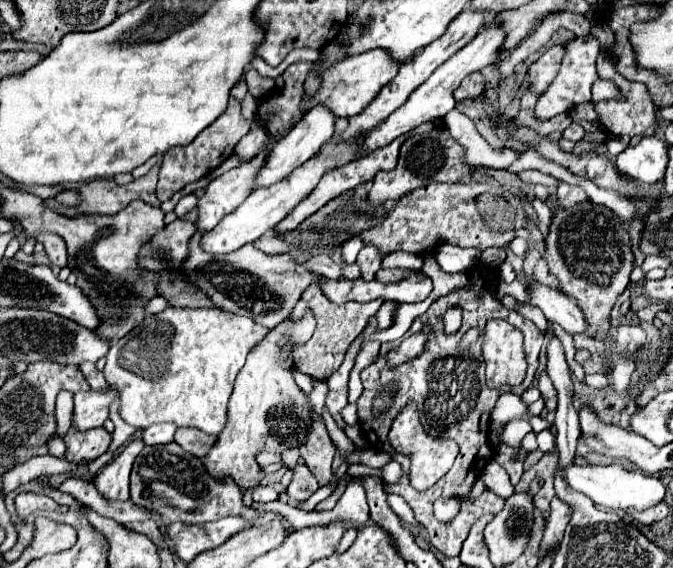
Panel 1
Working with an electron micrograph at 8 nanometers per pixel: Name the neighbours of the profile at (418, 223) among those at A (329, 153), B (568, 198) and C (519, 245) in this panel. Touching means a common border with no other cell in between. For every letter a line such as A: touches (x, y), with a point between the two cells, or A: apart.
A: apart
B: apart
C: touches (515, 235)

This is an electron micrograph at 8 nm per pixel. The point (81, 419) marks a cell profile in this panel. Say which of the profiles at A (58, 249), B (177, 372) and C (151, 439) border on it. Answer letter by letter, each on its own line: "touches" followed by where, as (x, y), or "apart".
A: apart
B: touches (116, 391)
C: apart

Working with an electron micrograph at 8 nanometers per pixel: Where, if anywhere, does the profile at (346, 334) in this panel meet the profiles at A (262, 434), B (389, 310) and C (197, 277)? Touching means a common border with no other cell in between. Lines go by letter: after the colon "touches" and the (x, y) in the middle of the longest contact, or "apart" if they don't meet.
A: touches (314, 326)
B: touches (378, 308)
C: touches (301, 296)

